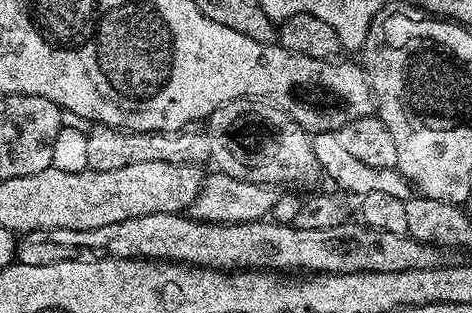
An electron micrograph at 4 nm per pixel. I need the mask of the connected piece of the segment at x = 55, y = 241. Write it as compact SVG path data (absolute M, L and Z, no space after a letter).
M155 212L147 216L139 216L138 218L128 218L127 220L119 220L119 224L103 224L103 228L87 228L86 230L76 230L75 228L35 228L31 232L20 235L17 240L17 256L16 261L23 264L35 264L35 268L41 267L42 264L63 264L63 260L87 260L94 262L100 258L139 258L146 260L168 260L171 262L180 262L190 266L203 266L206 268L214 268L217 270L224 269L223 266L237 265L237 268L254 268L258 271L269 270L295 270L300 267L303 270L313 270L317 274L362 274L362 272L409 272L411 270L426 270L427 268L439 268L446 265L450 261L450 251L448 249L434 246L431 242L420 242L414 238L410 238L404 234L396 234L395 232L383 232L379 228L371 228L364 224L358 224L356 221L350 220L345 225L331 228L318 229L302 229L293 226L277 223L272 220L262 220L259 222L202 222L192 216L186 216L184 213L168 214L167 212Z

